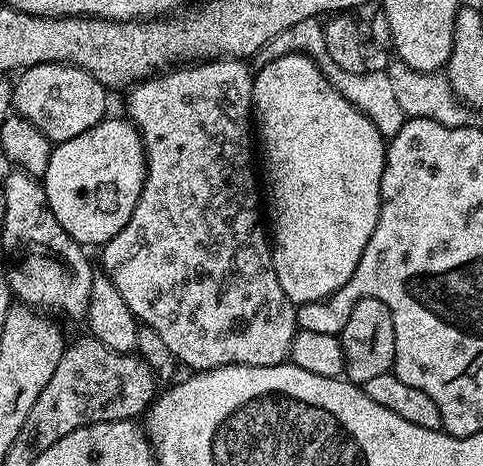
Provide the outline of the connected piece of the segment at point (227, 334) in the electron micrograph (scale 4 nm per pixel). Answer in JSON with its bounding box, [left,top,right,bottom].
[100,57,299,372]

